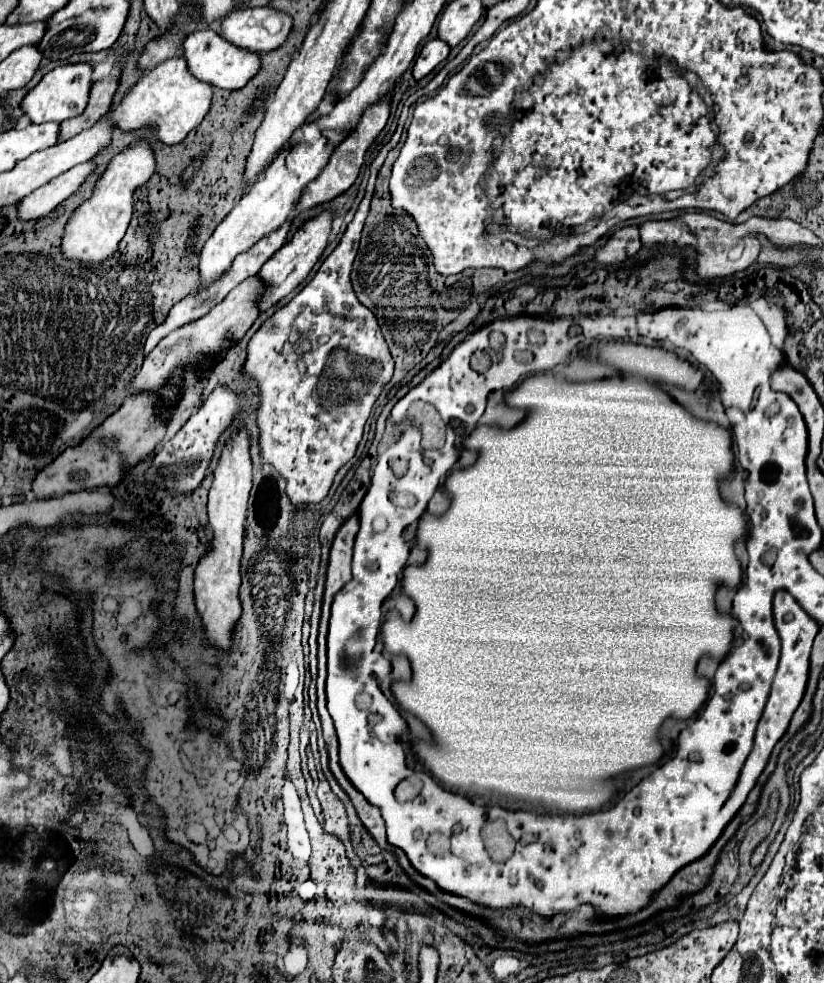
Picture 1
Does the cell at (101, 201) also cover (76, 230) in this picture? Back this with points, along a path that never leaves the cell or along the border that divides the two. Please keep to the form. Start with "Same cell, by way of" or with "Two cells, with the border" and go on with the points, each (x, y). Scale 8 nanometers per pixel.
Same cell, by way of (93, 219)

